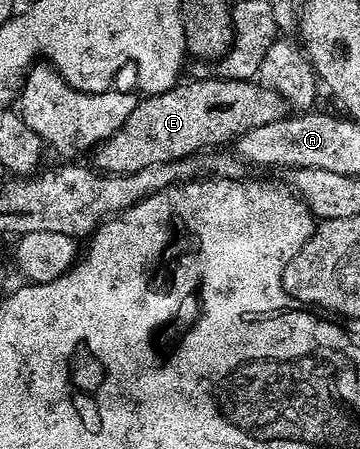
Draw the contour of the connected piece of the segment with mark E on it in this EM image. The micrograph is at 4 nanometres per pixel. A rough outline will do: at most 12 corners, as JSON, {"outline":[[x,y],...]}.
{"outline":[[246,78],[180,81],[136,101],[93,151],[132,174],[288,117]]}

